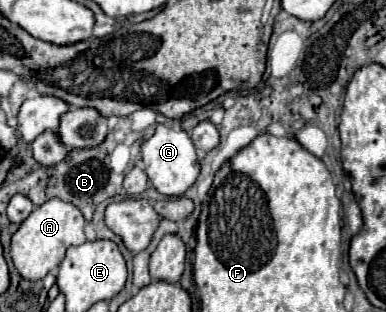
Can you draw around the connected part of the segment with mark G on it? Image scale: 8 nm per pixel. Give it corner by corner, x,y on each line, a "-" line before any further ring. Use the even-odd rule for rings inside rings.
157,124
151,138
141,144
141,160
145,164
145,174
153,188
165,196
181,196
199,176
199,160
195,146
187,132
177,128
167,128
165,124

